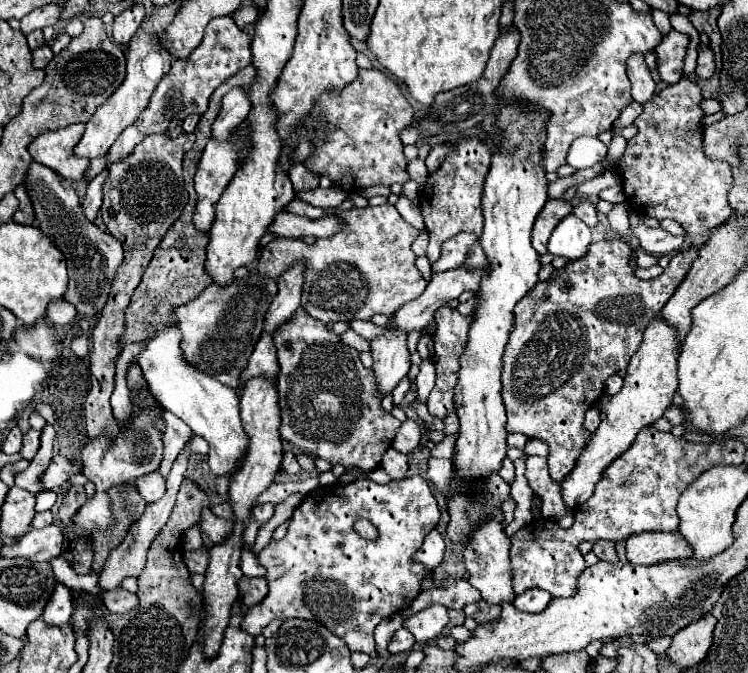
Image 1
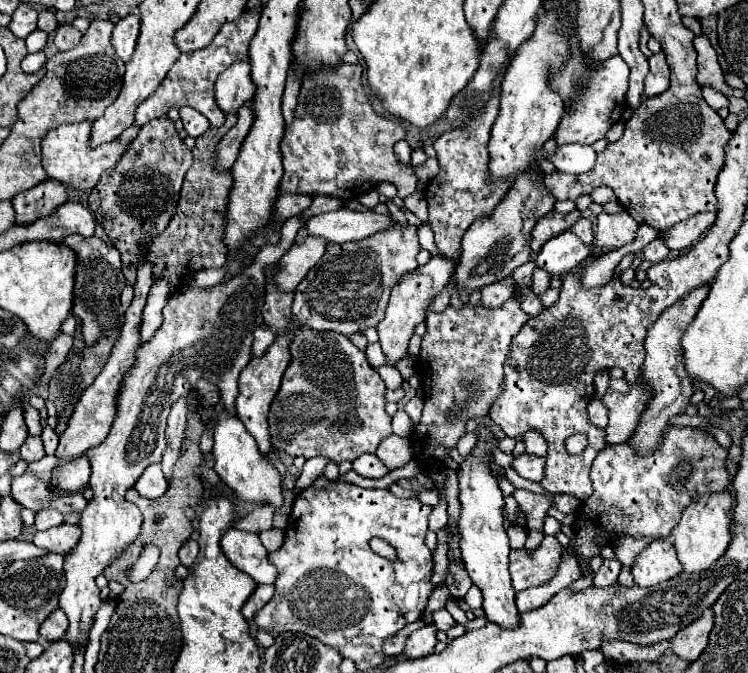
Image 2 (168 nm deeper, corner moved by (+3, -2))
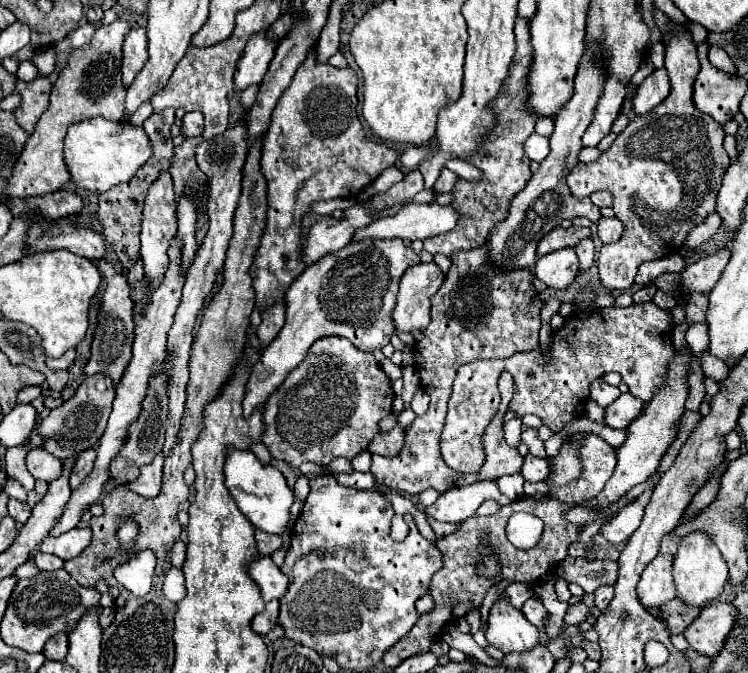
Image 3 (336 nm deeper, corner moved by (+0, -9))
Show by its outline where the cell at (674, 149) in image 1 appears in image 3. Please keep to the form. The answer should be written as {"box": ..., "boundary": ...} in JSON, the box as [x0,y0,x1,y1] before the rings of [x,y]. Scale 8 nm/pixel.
{"box":[567,22,731,290],"boundary":[[[671,22],[671,28],[663,38],[663,46],[665,68],[671,78],[671,94],[651,112],[635,116],[629,126],[617,136],[613,146],[601,154],[599,160],[591,164],[577,164],[577,170],[567,176],[567,186],[571,194],[579,200],[591,196],[597,190],[609,190],[615,200],[615,214],[625,224],[625,234],[621,236],[621,240],[611,242],[609,246],[601,246],[599,250],[599,276],[603,286],[609,290],[629,290],[641,262],[679,252],[687,232],[715,212],[715,198],[717,190],[721,188],[721,178],[731,166],[731,160],[723,150],[723,126],[719,126],[717,122],[713,122],[711,116],[693,106],[693,84],[701,66],[691,34],[681,24]]]}

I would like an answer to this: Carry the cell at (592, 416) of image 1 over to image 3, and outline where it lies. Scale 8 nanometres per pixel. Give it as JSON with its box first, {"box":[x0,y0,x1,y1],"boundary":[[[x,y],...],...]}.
{"box":[605,392,643,430],"boundary":[[[630,392],[622,393],[613,404],[605,408],[605,424],[625,430],[629,422],[643,410],[643,402]]]}

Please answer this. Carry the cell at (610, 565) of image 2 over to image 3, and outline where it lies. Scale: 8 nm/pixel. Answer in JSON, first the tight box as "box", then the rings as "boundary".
{"box":[595,586,613,612],"boundary":[[[599,586],[597,590],[595,590],[595,606],[603,612],[607,606],[609,606],[609,602],[611,602],[611,598],[613,598],[613,586]]]}

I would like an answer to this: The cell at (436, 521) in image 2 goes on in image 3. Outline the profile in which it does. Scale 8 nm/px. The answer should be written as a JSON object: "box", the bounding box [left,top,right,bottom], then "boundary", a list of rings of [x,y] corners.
{"box":[425,480,511,522],"boundary":[[[483,480],[477,484],[447,490],[437,498],[433,506],[425,508],[425,514],[439,522],[463,522],[465,518],[473,516],[475,510],[489,498],[499,502],[501,506],[511,502],[499,492],[495,480]]]}

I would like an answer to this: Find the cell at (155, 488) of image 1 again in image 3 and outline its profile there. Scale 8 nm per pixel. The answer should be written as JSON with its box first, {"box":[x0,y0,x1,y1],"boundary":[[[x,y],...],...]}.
{"box":[129,454,163,498],"boundary":[[[157,454],[145,470],[141,470],[141,476],[129,484],[133,492],[137,492],[143,498],[155,498],[161,492],[161,480],[163,480],[163,454]]]}

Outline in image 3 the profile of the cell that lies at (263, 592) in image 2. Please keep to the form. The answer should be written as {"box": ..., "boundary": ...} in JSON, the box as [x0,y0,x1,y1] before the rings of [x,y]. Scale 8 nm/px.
{"box":[251,600,279,636],"boundary":[[[271,600],[265,604],[265,610],[253,618],[251,626],[257,634],[263,636],[277,624],[277,616],[279,616],[279,600]]]}

